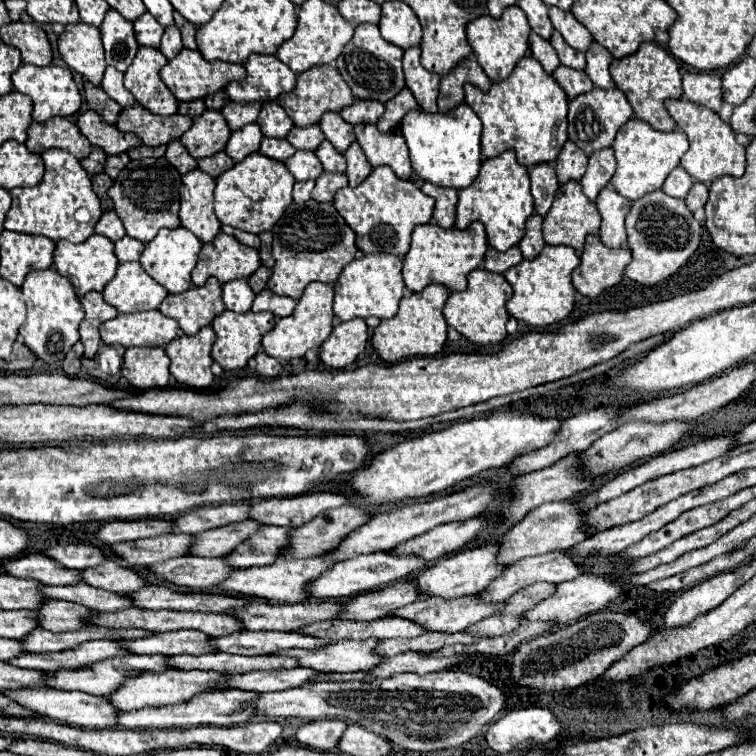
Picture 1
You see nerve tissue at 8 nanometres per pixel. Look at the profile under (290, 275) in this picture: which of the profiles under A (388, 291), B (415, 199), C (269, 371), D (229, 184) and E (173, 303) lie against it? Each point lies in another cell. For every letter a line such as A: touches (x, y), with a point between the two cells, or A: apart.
A: touches (344, 267)
B: touches (347, 225)
C: apart
D: touches (282, 215)
E: apart

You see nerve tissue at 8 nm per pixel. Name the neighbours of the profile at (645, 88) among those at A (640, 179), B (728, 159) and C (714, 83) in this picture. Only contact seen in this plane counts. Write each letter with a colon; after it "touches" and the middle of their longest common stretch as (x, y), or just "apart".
A: touches (653, 127)
B: touches (669, 113)
C: touches (682, 85)

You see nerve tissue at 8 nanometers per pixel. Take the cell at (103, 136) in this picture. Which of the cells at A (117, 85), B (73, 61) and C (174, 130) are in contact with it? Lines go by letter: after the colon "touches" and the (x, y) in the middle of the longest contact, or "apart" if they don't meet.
A: apart
B: apart
C: touches (129, 132)

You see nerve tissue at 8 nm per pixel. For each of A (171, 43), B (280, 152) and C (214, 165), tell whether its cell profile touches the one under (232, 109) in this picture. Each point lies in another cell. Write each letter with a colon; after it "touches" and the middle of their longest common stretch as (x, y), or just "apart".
A: apart
B: apart
C: apart

